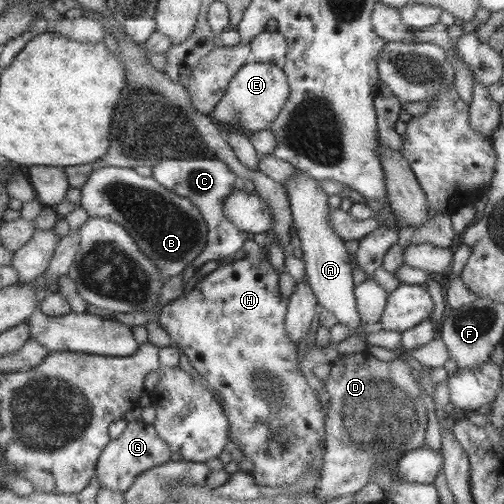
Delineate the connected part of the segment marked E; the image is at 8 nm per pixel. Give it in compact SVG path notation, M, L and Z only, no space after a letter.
M254 61L243 63L239 70L229 79L227 89L217 105L210 112L210 118L222 130L254 132L269 130L270 124L289 97L289 86L282 68L271 63Z

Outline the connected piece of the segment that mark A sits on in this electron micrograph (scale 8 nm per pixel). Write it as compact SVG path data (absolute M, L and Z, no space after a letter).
M297 170L285 184L285 193L289 197L289 209L291 209L291 219L293 219L296 235L300 240L300 248L304 262L304 274L307 284L317 300L317 304L325 308L327 312L333 314L333 318L337 318L337 324L348 325L352 334L364 338L362 331L356 331L358 325L363 326L363 321L359 319L357 307L355 307L354 288L352 281L353 258L345 251L341 240L329 226L327 220L327 197L325 192L321 192L319 181L311 177L301 170Z

